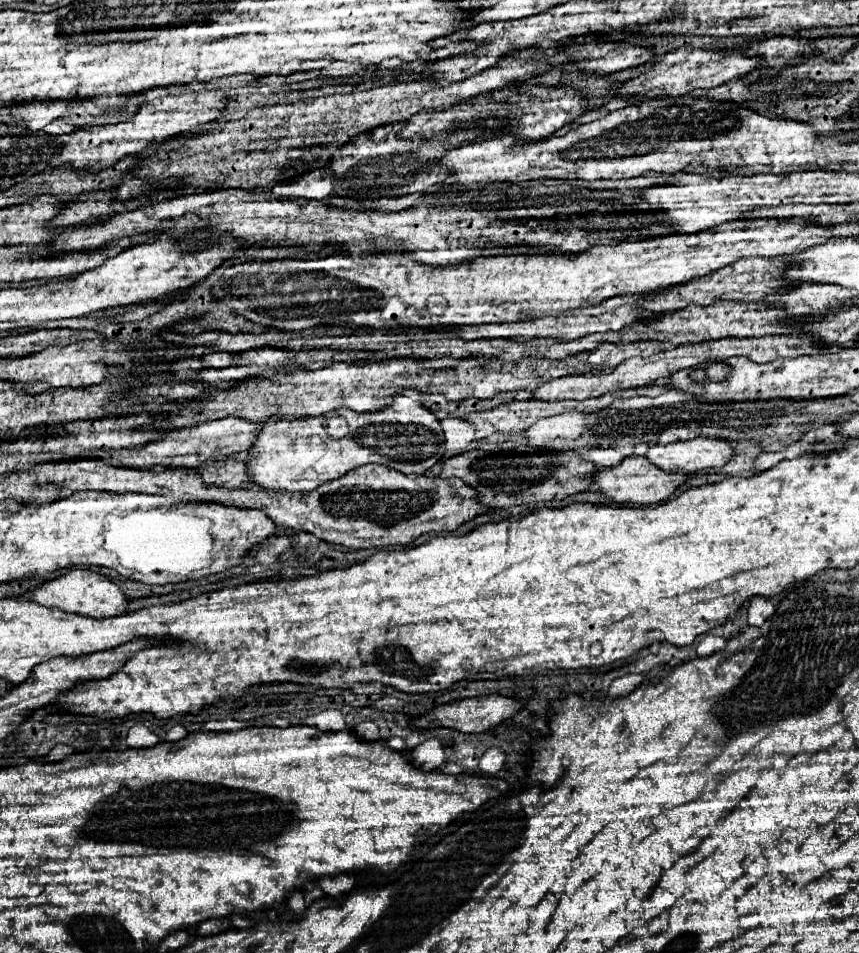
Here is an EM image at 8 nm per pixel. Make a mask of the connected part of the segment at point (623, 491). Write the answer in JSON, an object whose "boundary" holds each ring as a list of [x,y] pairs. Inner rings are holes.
{"boundary":[[[626,457],[616,467],[598,469],[592,475],[592,489],[606,495],[608,499],[616,503],[636,503],[636,505],[648,505],[648,503],[660,503],[666,501],[678,485],[686,483],[684,473],[668,473],[652,465],[646,457]]]}

